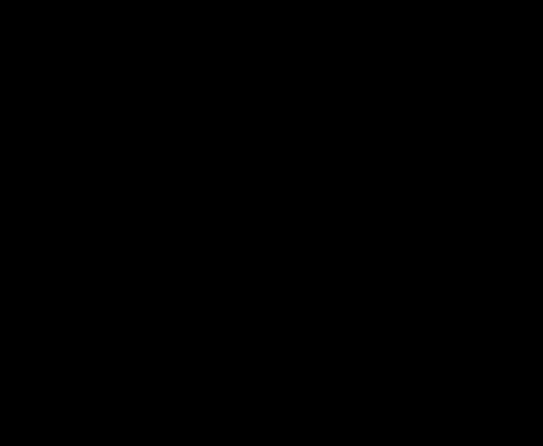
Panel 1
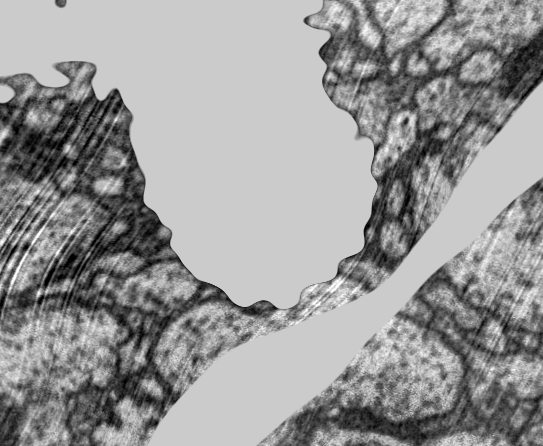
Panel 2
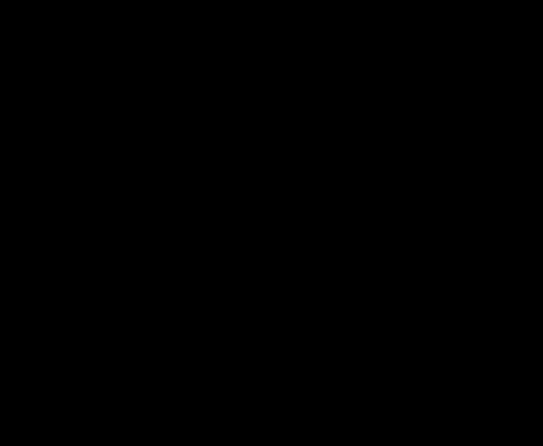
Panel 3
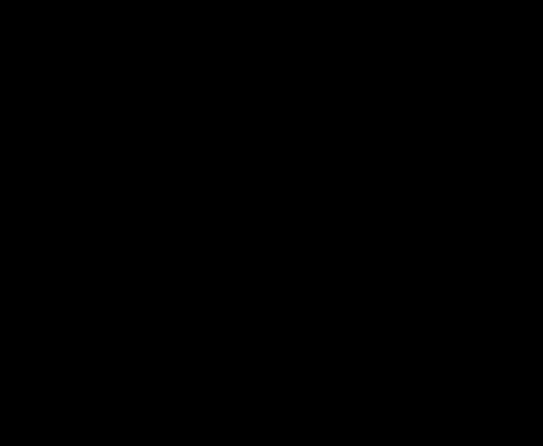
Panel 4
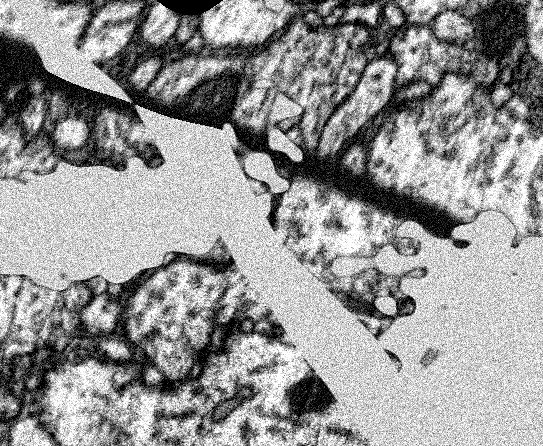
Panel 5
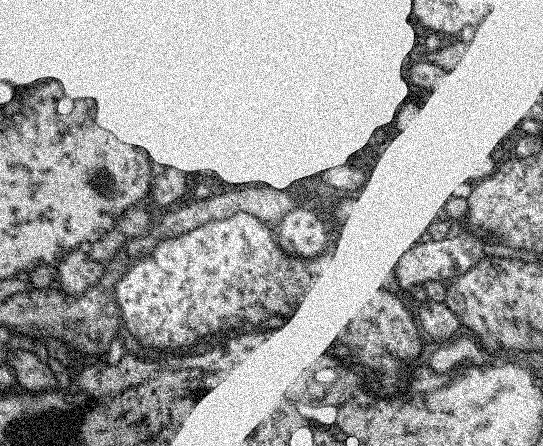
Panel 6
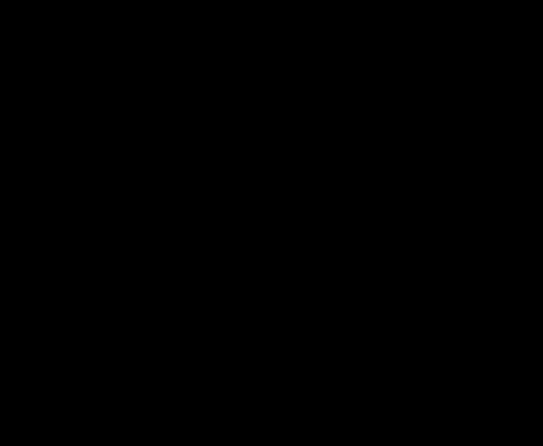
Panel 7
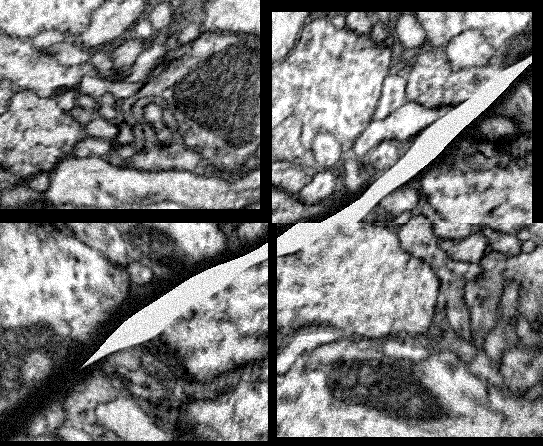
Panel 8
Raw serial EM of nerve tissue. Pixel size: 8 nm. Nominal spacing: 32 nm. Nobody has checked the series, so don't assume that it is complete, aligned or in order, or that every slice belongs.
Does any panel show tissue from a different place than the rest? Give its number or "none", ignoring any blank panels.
none

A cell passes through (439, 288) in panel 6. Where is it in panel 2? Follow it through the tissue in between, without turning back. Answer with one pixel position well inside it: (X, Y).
(134, 319)

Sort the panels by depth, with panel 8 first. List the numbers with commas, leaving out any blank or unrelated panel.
8, 2, 5, 6

